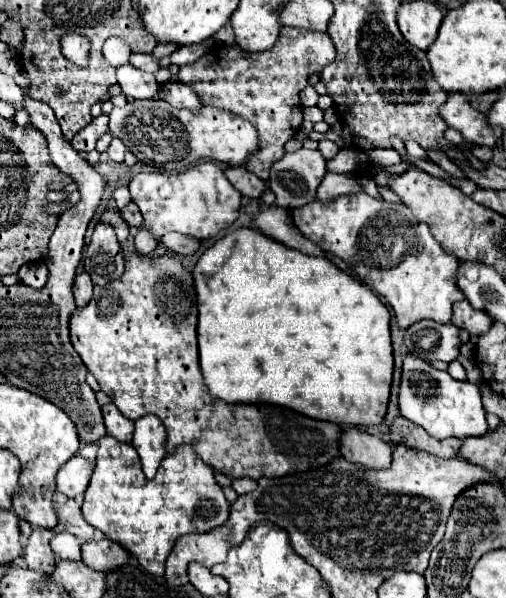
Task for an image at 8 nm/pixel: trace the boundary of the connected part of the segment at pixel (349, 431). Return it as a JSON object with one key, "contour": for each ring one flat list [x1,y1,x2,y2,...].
{"contour":[[344,428,338,440,340,440,340,454,350,462,368,468,388,468,392,462,392,446,368,432,356,428]]}

